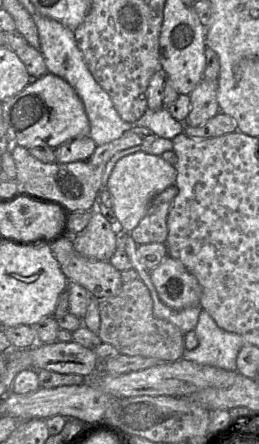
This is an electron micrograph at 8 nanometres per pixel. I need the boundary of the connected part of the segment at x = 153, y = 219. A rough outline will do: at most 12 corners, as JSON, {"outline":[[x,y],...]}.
{"outline":[[172,185],[152,199],[130,232],[138,245],[166,242]]}

